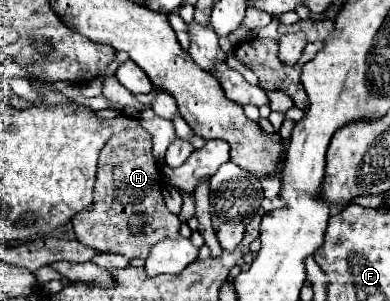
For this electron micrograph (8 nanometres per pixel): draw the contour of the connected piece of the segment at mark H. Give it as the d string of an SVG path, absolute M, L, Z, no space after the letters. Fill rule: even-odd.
M120 113L118 117L104 119L104 121L112 129L112 137L106 141L104 149L100 151L92 207L80 211L72 219L74 233L80 243L86 243L98 251L120 253L128 259L134 257L146 259L154 243L158 243L164 237L180 235L180 219L166 209L162 197L164 181L160 175L160 167L152 155L152 137L140 125L138 117L126 117L124 113ZM136 211L144 211L148 219L146 219L144 233L134 237L126 227L130 215Z

